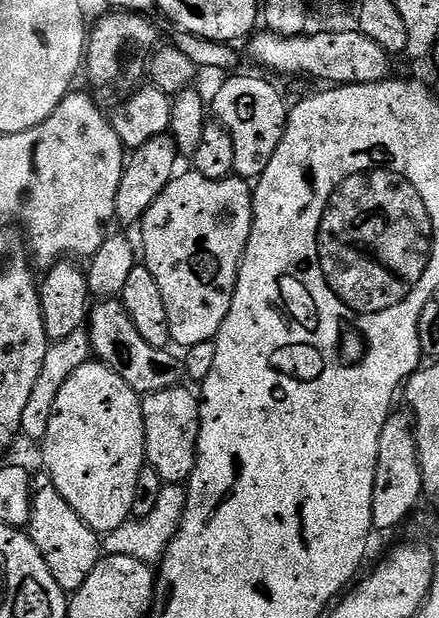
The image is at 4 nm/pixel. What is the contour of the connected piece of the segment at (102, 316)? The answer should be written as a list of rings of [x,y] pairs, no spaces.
[[[115,298],[98,301],[90,309],[87,331],[94,357],[117,371],[141,396],[180,385],[183,378],[182,361],[175,358],[168,349],[155,349],[147,344],[137,328],[133,327],[132,318],[128,316],[122,301]]]

